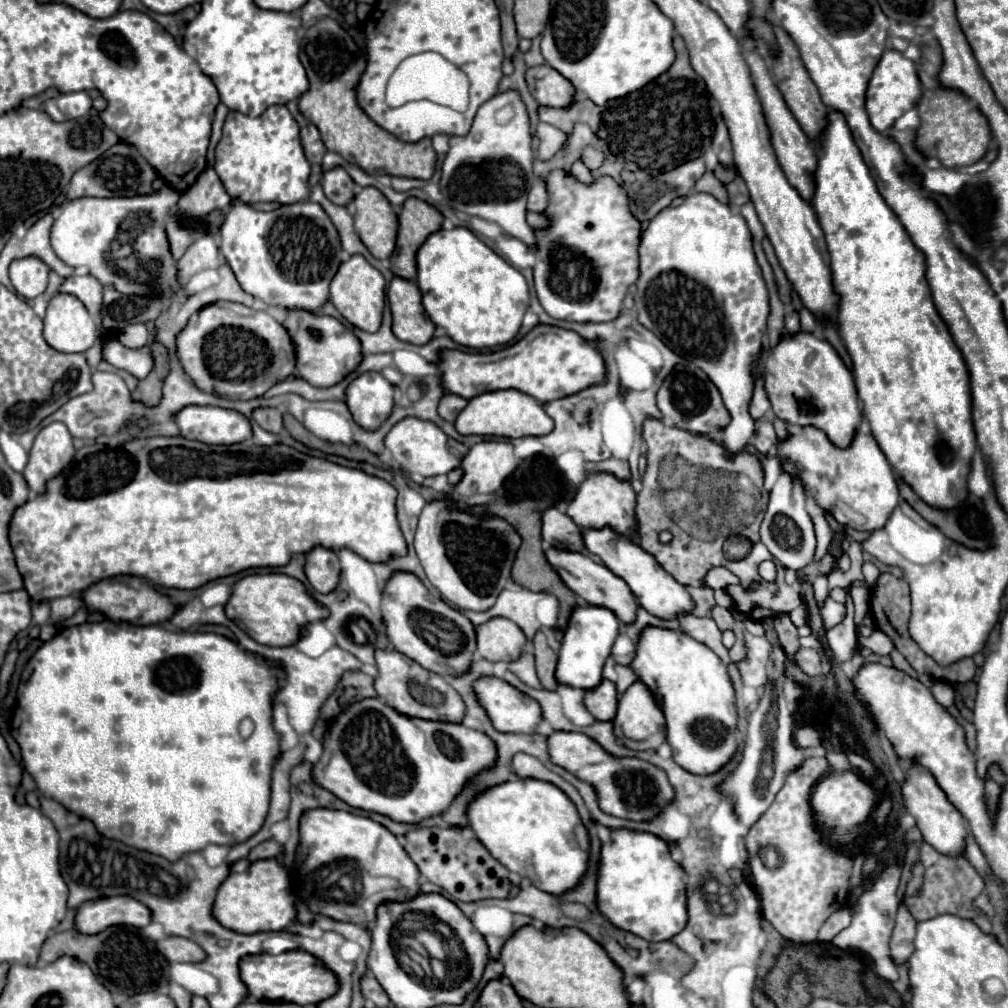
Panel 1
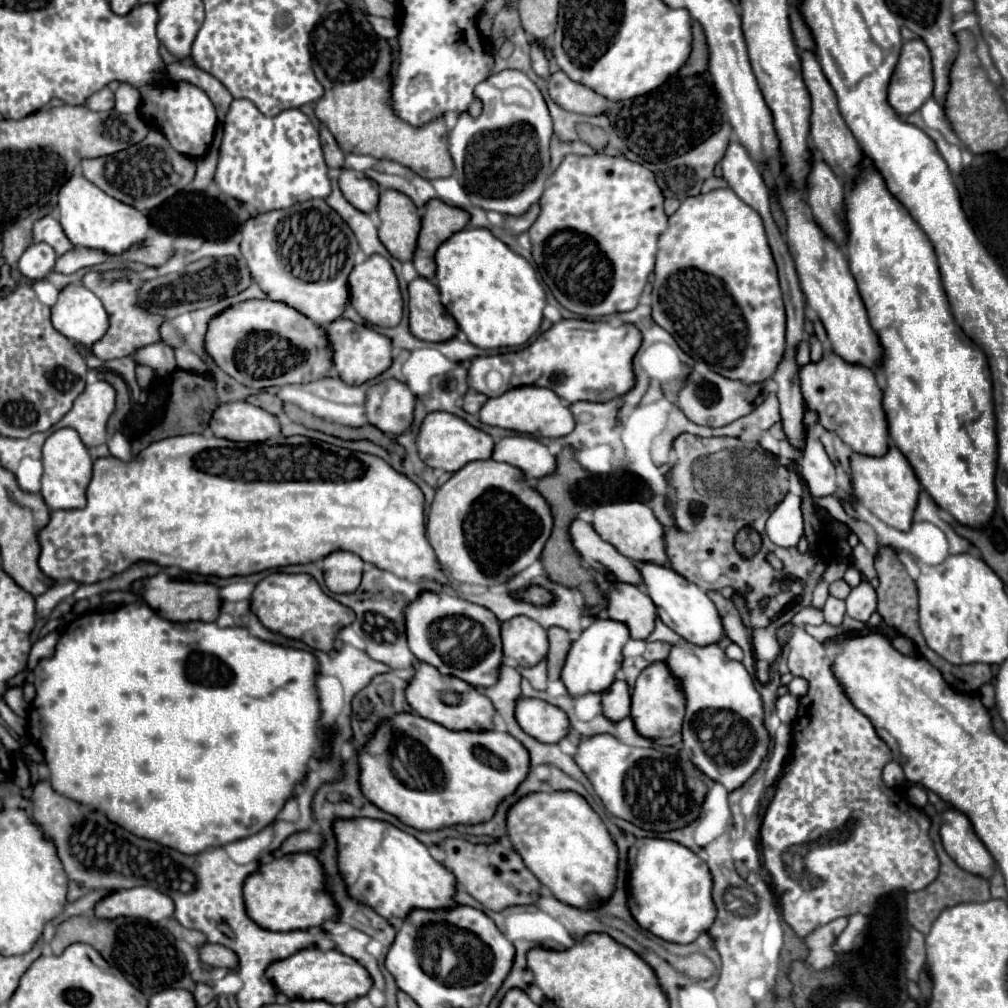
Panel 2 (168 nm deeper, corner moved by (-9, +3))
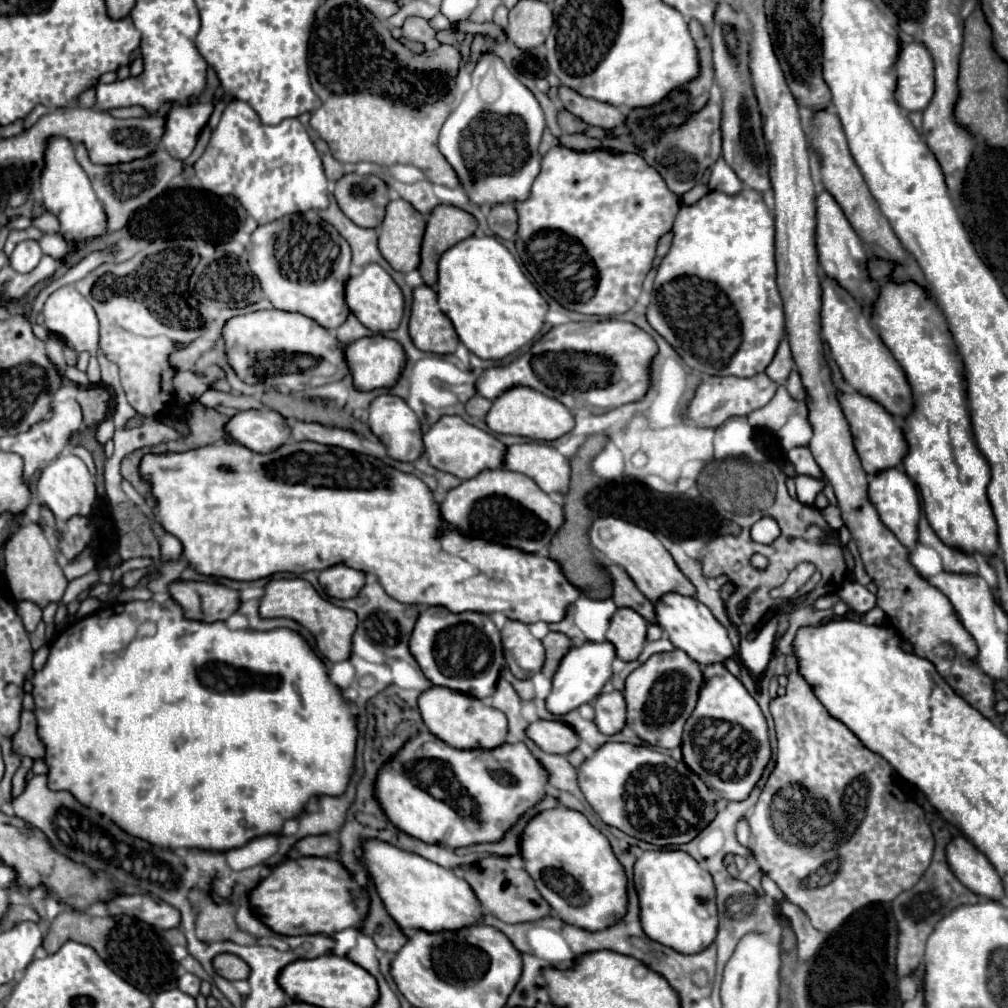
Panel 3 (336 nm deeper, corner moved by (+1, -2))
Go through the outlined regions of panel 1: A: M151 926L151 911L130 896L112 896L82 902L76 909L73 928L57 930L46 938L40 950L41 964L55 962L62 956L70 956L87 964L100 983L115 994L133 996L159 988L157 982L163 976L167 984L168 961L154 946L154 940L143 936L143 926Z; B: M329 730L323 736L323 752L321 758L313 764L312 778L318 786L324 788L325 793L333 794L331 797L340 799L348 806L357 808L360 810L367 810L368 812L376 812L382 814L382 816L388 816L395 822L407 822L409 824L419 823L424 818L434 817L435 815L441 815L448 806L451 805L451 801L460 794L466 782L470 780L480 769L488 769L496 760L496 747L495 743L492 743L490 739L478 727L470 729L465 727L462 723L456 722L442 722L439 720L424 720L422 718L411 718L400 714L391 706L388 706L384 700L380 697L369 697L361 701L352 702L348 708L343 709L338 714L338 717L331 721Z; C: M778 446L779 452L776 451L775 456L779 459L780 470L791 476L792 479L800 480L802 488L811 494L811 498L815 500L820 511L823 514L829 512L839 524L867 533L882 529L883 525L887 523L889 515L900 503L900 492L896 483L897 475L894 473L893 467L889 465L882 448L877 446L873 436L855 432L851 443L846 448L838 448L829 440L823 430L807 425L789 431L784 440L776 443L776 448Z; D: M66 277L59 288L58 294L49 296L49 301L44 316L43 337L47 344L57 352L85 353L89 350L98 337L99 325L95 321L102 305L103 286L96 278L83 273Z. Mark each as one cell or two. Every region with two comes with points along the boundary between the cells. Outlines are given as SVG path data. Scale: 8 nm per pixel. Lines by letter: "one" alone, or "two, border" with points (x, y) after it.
A: two, border (73, 928), (85, 934), (94, 934), (111, 925), (119, 924), (131, 925), (142, 930)
B: one
C: one
D: two, border (60, 292), (74, 295), (94, 316)

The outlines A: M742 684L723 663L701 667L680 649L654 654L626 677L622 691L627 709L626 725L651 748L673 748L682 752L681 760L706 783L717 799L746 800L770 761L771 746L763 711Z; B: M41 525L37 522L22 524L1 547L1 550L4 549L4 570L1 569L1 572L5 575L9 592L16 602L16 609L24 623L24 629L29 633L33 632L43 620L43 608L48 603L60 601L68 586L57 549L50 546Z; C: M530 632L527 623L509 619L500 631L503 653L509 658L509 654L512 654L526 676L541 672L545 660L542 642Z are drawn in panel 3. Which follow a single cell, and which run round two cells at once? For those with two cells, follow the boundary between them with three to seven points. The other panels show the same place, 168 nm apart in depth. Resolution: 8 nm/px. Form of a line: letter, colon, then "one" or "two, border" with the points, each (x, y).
A: two, border (702, 667), (702, 680), (697, 693), (697, 700), (684, 722), (679, 750)
B: two, border (16, 602), (18, 600), (31, 600), (42, 608)
C: one

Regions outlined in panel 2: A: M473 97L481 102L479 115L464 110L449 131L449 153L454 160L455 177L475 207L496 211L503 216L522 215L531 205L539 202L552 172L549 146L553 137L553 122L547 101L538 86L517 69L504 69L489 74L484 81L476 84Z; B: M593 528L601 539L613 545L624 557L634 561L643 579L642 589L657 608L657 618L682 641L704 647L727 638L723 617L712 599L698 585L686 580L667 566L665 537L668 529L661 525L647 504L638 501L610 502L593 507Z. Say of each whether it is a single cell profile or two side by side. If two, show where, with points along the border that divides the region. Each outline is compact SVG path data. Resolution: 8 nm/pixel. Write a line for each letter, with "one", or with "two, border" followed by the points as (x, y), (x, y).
A: one
B: two, border (637, 564), (639, 562), (654, 562), (666, 566)

